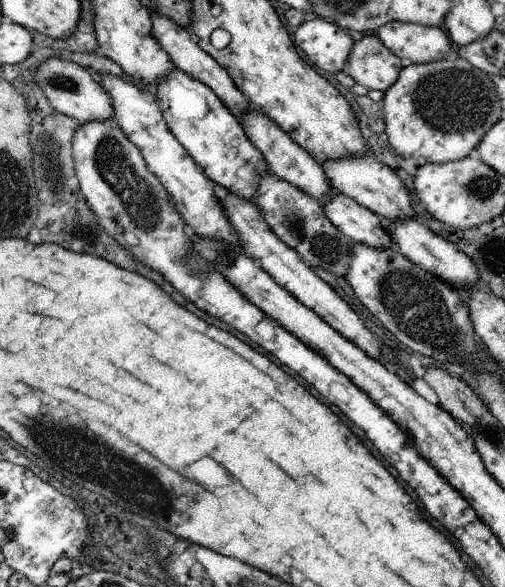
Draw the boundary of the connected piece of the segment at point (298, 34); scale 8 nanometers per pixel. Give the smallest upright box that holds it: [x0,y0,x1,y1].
[292,16,354,74]

